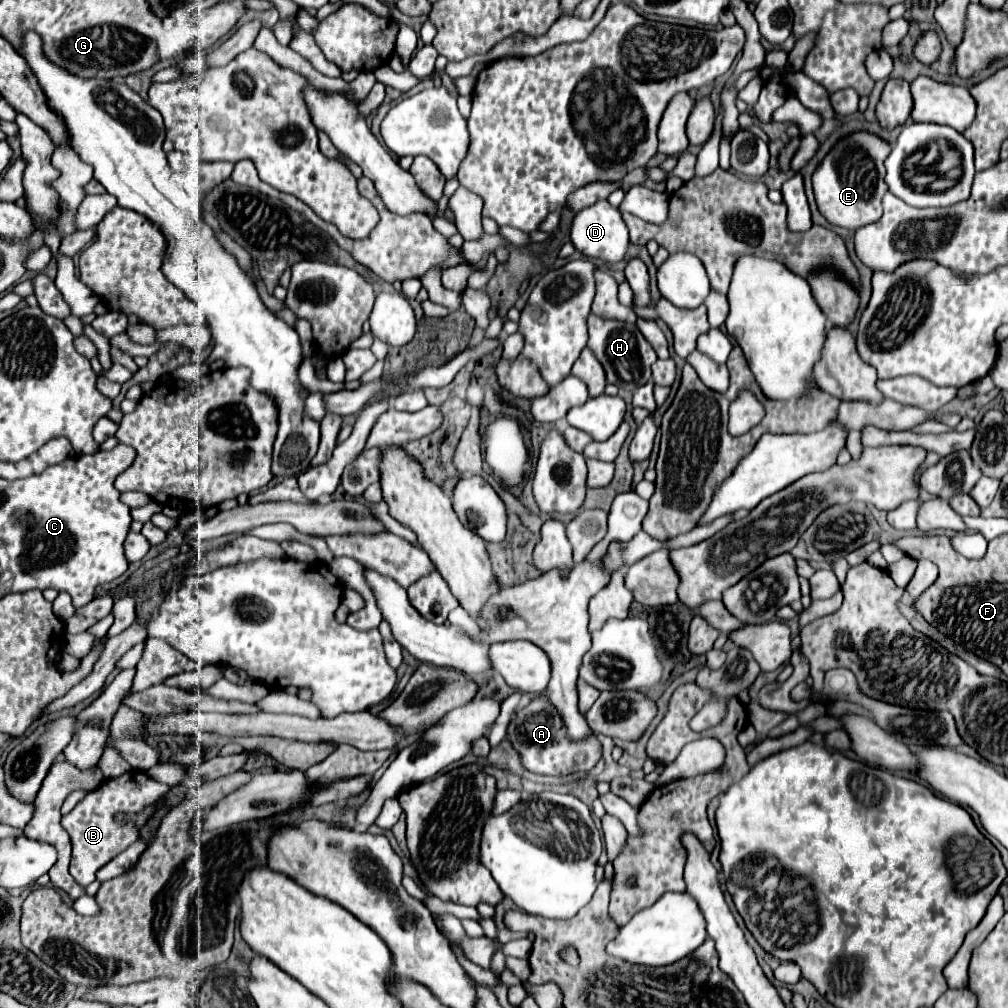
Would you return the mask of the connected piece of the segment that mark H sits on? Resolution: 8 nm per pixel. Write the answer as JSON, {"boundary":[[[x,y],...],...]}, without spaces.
{"boundary":[[[589,314],[587,326],[589,326],[587,346],[593,350],[593,354],[605,368],[607,382],[623,390],[637,390],[639,386],[651,380],[651,364],[657,360],[657,354],[653,352],[653,346],[645,340],[645,336],[641,336],[639,328],[633,322],[607,320],[607,318]]]}

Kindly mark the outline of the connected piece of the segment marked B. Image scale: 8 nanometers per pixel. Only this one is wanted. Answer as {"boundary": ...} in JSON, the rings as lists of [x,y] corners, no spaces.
{"boundary":[[[129,770],[113,780],[105,780],[99,788],[91,790],[69,814],[61,818],[61,826],[71,836],[73,854],[71,854],[71,876],[81,884],[87,886],[95,880],[95,872],[113,860],[119,852],[129,848],[137,838],[139,832],[133,826],[121,826],[115,822],[117,812],[141,812],[145,806],[153,804],[155,800],[163,798],[169,792],[167,784],[161,784],[147,776],[141,770]]]}

